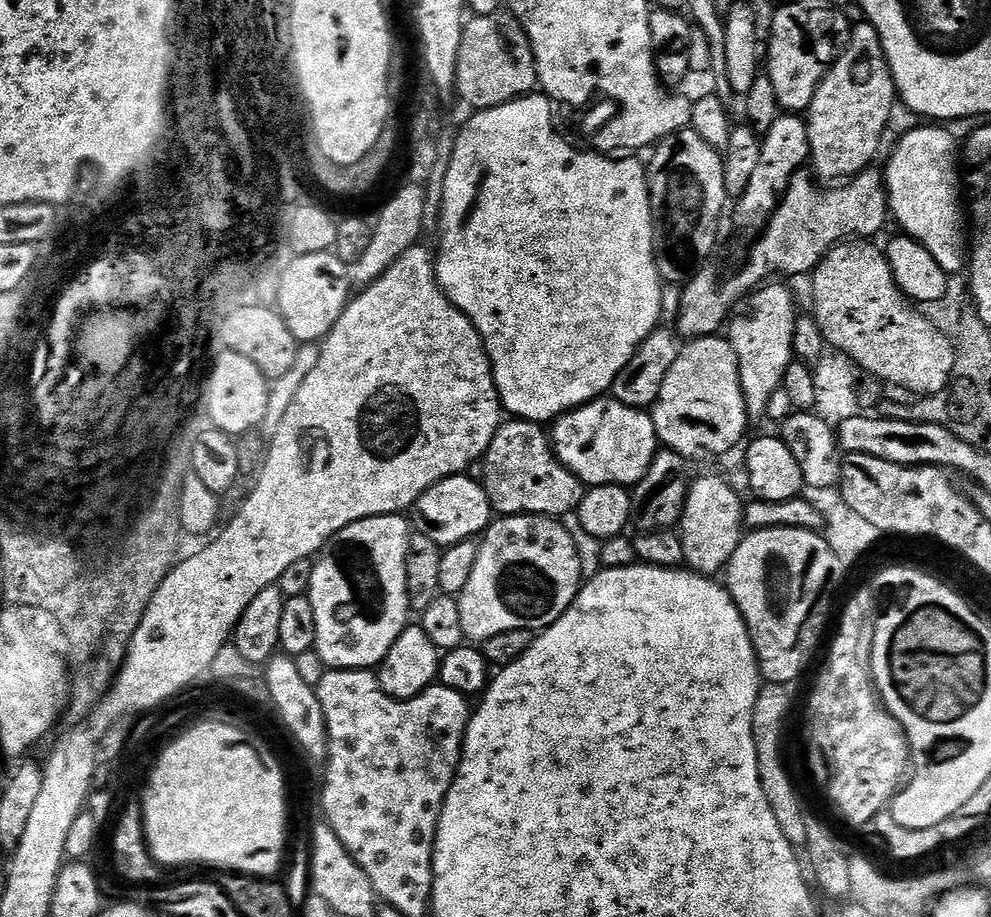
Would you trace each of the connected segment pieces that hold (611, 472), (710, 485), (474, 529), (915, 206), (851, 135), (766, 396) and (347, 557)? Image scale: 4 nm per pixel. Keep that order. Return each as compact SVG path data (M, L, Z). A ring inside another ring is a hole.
M613 398L592 400L560 416L551 425L556 456L586 486L634 486L650 470L658 451L651 411L623 405Z
M722 477L693 479L678 525L682 551L686 553L684 563L691 571L716 578L727 569L730 558L734 558L734 550L738 550L746 535L745 507L745 501L740 501L739 494Z
M467 474L451 476L430 486L430 490L426 490L422 498L418 498L414 515L416 515L415 531L426 534L426 538L438 542L443 549L463 540L479 537L494 519L490 498L483 483Z
M922 126L895 141L896 149L888 160L886 183L888 206L893 221L901 224L903 235L912 236L938 258L938 266L949 274L965 271L970 260L970 232L966 227L966 196L962 191L962 152L958 141L944 126Z
M860 22L860 25L849 34L848 45L845 48L843 45L842 51L833 59L832 66L824 75L824 81L818 86L806 113L810 138L810 164L815 175L821 181L832 180L824 182L844 182L869 167L875 161L872 159L880 152L880 139L888 132L890 106L897 103L896 83L884 53L882 38L874 25Z
M769 282L751 293L743 305L744 312L737 311L726 328L726 339L734 346L734 354L738 354L740 385L752 422L767 417L770 398L783 388L786 370L794 362L792 347L798 309L791 290L784 284L787 283Z
M403 515L375 516L354 522L328 541L312 566L310 586L306 593L314 606L314 623L318 625L316 647L322 662L329 669L375 669L386 658L390 646L410 623L406 564L413 529Z

